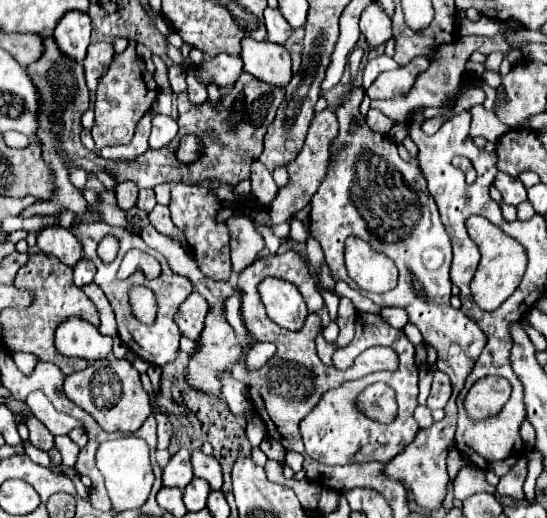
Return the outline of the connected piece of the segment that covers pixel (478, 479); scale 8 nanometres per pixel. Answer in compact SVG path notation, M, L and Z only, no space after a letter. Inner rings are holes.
M464 467L458 475L456 475L456 481L454 481L454 497L464 501L468 499L470 495L474 493L480 493L480 491L486 491L486 493L496 493L496 487L490 485L484 477L484 471L482 469L470 469L470 467Z

